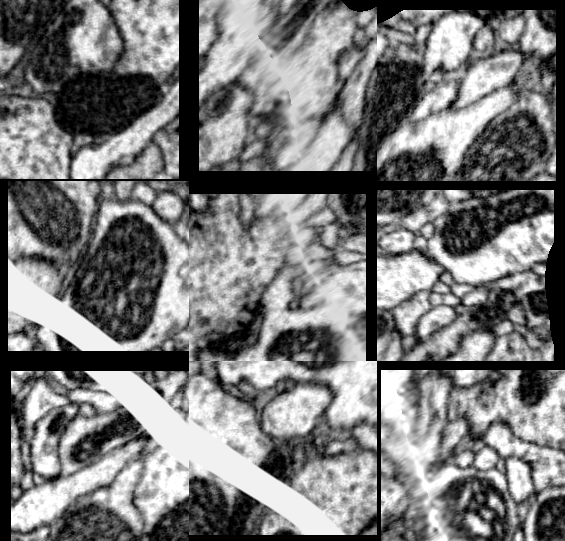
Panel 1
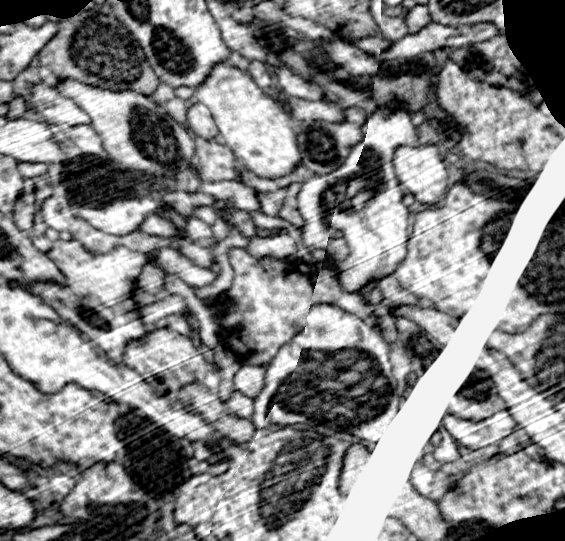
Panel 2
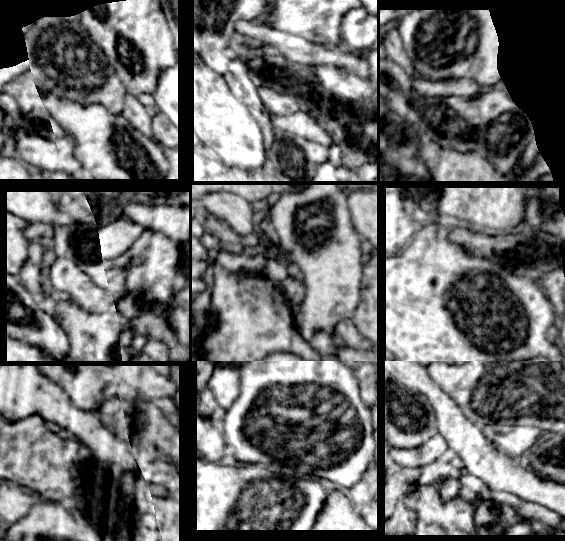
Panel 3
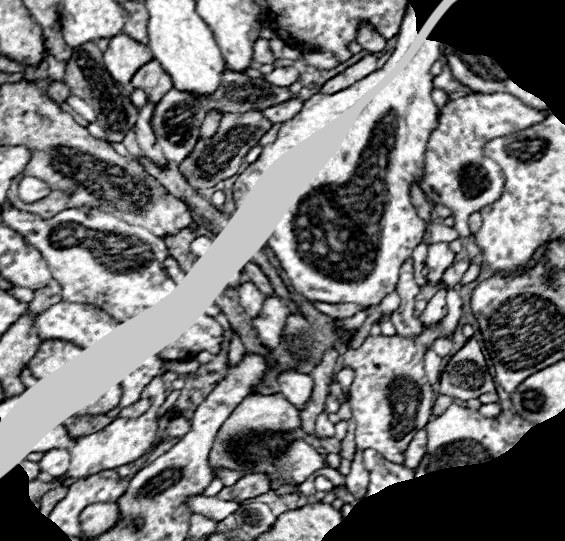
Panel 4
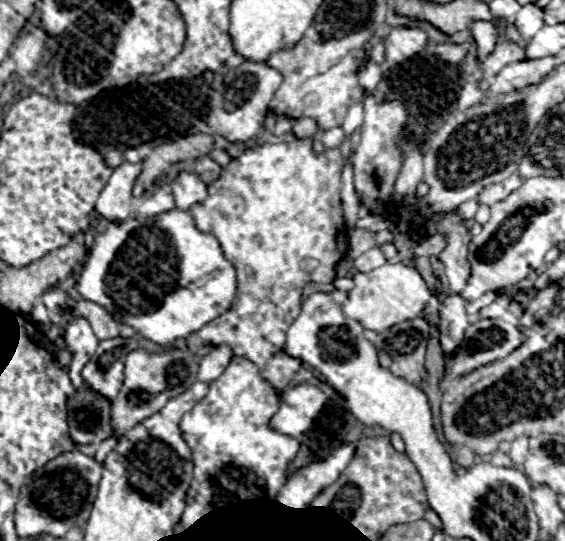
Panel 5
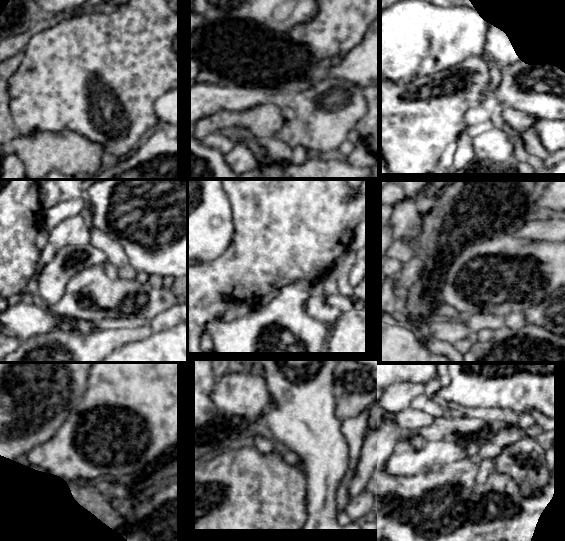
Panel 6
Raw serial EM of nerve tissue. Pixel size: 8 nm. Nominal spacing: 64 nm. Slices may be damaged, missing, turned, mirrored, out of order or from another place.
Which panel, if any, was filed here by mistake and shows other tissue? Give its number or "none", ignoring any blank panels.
4

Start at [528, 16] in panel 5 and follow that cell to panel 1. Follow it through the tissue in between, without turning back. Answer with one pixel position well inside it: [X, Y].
[511, 30]

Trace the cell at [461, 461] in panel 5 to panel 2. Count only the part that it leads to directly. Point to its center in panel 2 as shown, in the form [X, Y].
[394, 27]

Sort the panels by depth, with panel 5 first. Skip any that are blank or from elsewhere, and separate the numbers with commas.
5, 6, 1, 2, 3

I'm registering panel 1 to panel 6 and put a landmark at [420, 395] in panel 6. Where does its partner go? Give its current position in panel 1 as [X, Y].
[430, 293]

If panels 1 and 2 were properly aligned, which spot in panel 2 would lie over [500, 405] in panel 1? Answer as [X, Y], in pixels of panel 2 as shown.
[361, 19]

